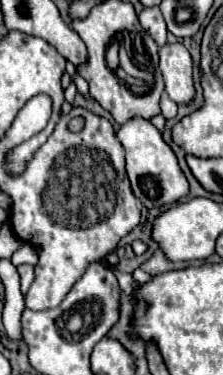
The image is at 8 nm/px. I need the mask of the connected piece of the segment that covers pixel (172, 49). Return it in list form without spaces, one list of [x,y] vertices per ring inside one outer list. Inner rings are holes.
[[[181,42],[159,48],[159,68],[165,80],[165,92],[177,104],[193,100],[193,62],[191,54]]]

